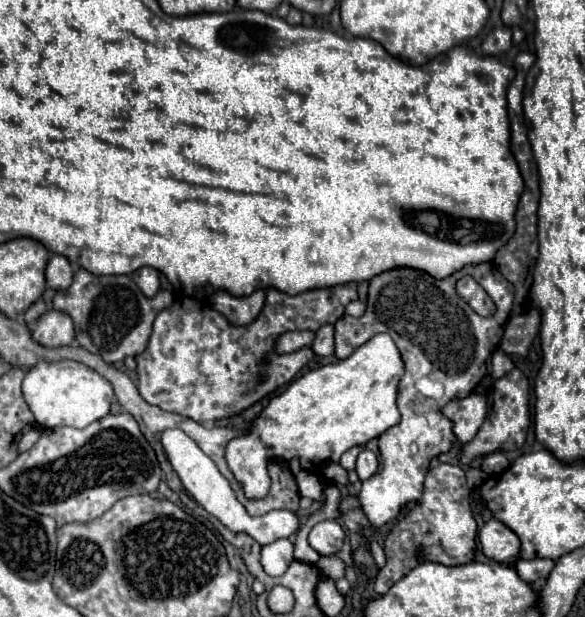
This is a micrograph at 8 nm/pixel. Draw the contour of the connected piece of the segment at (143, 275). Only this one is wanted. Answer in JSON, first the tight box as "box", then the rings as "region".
{"box":[135,268,159,298],"region":[[[139,268],[135,274],[135,284],[143,290],[143,294],[147,294],[147,298],[153,298],[159,292],[159,272],[155,268]]]}

